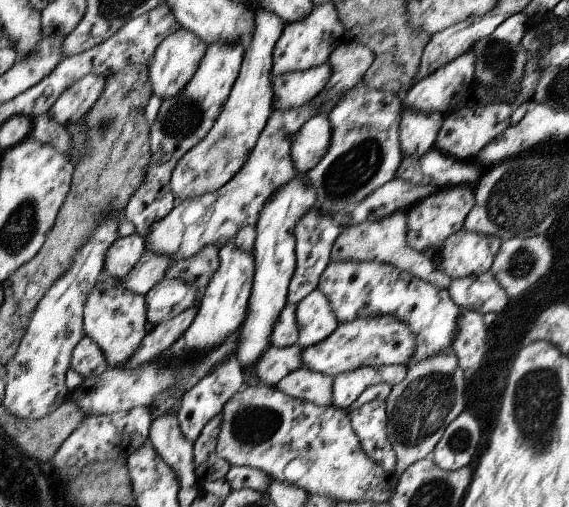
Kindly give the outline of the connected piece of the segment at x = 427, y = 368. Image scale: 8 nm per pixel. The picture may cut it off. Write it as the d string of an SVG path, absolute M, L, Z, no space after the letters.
M451 349L420 359L409 366L405 379L394 385L388 399L388 439L392 443L397 473L432 453L447 426L464 410L465 374Z

